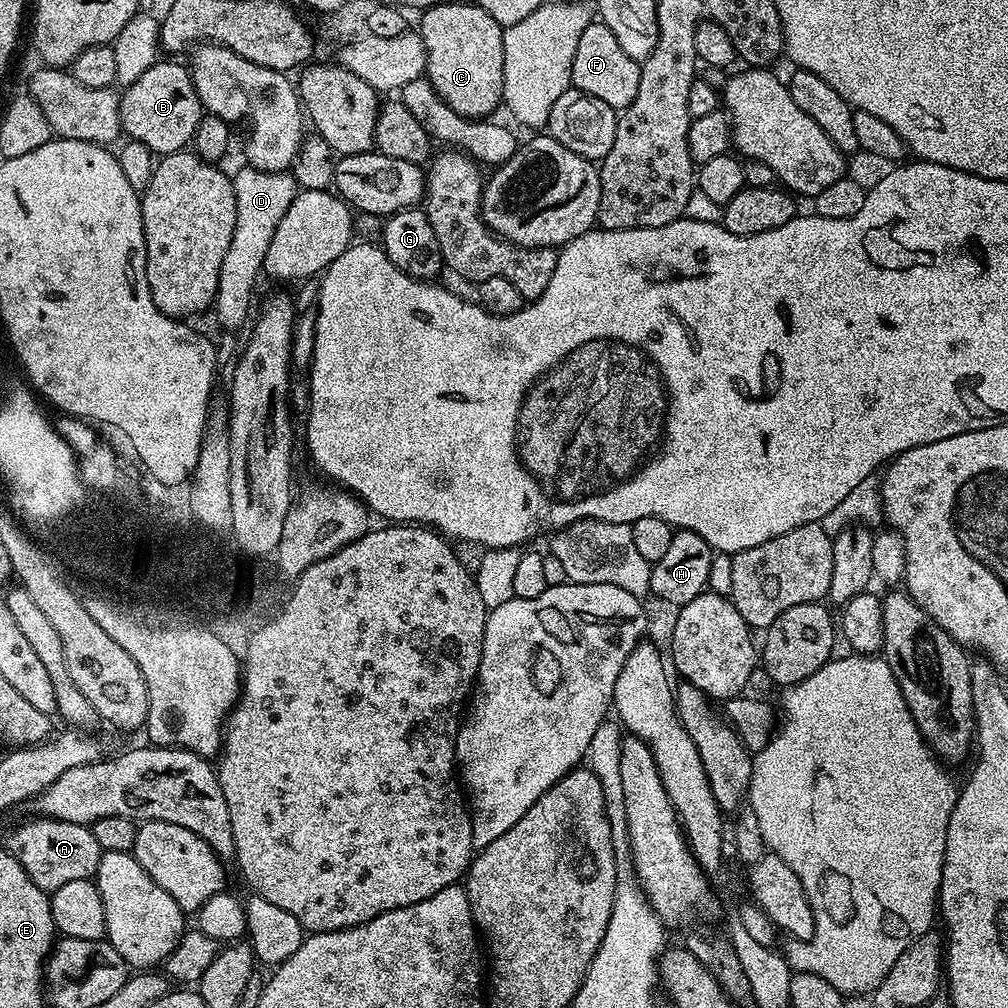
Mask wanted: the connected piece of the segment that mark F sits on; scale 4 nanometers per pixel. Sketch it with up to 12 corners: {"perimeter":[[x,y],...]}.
{"perimeter":[[593,22],[574,50],[571,87],[623,110],[640,64]]}

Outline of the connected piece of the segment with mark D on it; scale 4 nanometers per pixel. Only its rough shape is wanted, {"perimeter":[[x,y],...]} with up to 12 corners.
{"perimeter":[[235,173],[234,238],[212,307],[236,330],[270,240],[298,193],[291,173]]}

